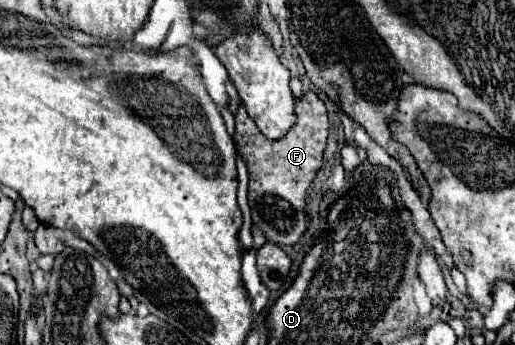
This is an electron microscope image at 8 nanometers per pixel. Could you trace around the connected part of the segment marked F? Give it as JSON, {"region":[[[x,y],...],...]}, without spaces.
{"region":[[[305,91],[301,99],[295,99],[295,115],[295,125],[281,139],[273,141],[257,129],[255,121],[245,111],[245,105],[239,103],[233,135],[237,153],[247,163],[249,171],[247,203],[251,207],[253,225],[265,233],[267,241],[285,245],[297,243],[301,233],[307,229],[305,191],[321,167],[329,131],[325,103],[313,91]]]}

